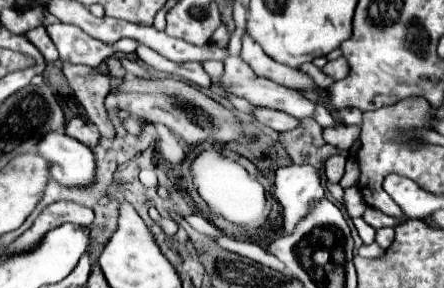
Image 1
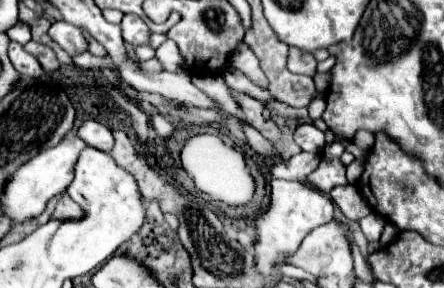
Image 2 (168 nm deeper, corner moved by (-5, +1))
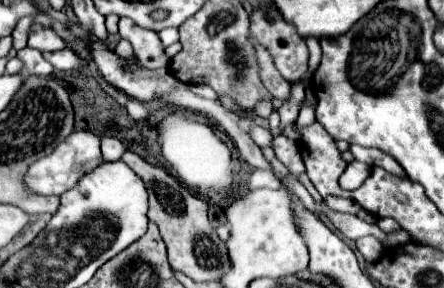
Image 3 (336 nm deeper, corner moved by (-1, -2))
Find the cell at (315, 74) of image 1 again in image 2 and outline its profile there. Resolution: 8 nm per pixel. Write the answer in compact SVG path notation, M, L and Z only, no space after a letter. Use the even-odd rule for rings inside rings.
M292 48L290 56L288 56L288 70L294 74L314 76L316 74L316 60L314 60L314 56L300 56L300 52L296 52L296 48Z

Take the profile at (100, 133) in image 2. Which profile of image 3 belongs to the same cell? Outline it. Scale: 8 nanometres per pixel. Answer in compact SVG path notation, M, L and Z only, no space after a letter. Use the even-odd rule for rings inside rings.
M102 137L102 155L104 161L118 161L124 155L126 147L116 137Z

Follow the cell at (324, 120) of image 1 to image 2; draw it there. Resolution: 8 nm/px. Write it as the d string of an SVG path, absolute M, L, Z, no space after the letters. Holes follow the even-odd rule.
M315 98L308 106L308 114L312 120L321 118L326 108L326 101L322 98Z

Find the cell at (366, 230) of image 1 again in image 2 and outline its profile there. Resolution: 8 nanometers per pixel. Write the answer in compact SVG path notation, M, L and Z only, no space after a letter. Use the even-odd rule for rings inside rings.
M370 212L368 216L364 216L364 218L360 220L362 232L364 232L364 236L366 236L370 242L378 242L384 224L386 224L386 218L382 218L382 216L376 214L376 212Z

